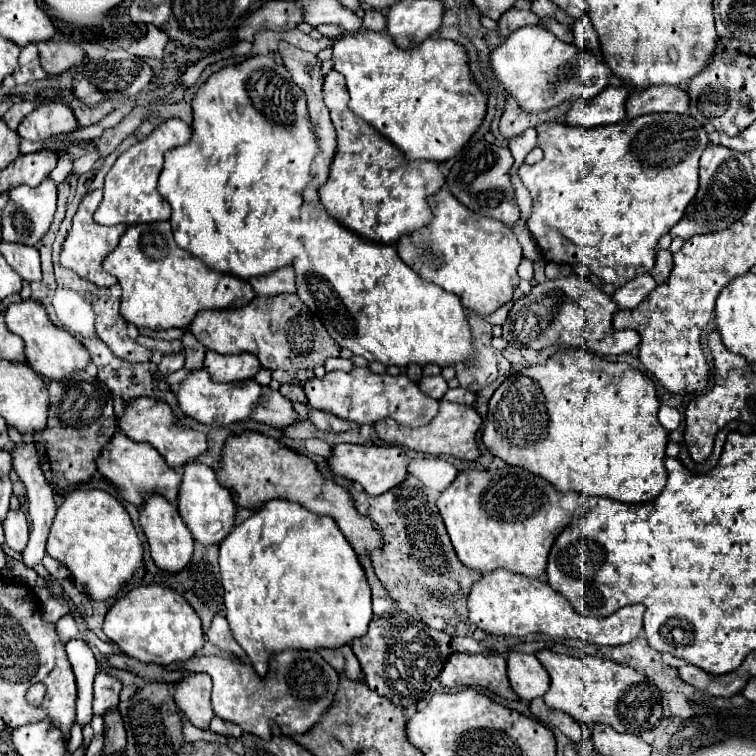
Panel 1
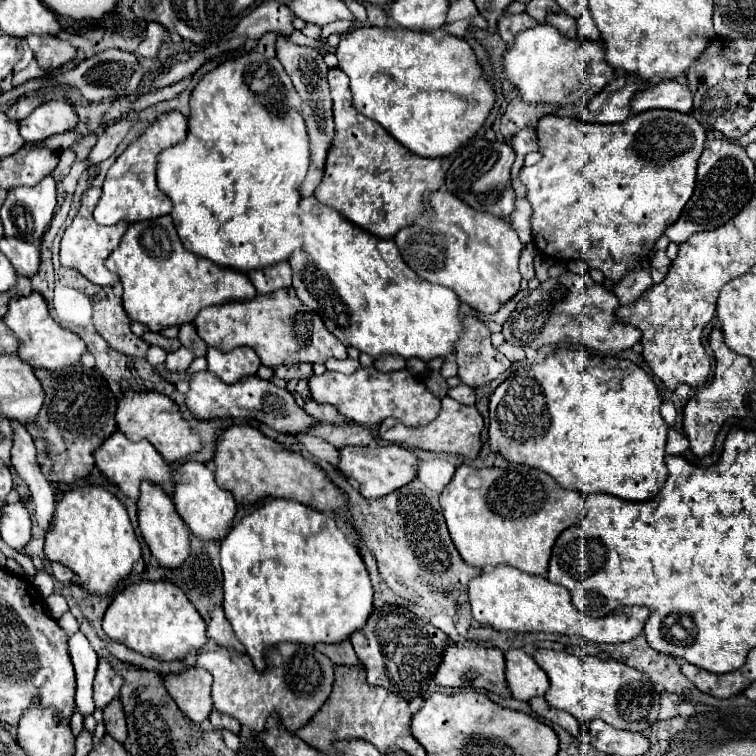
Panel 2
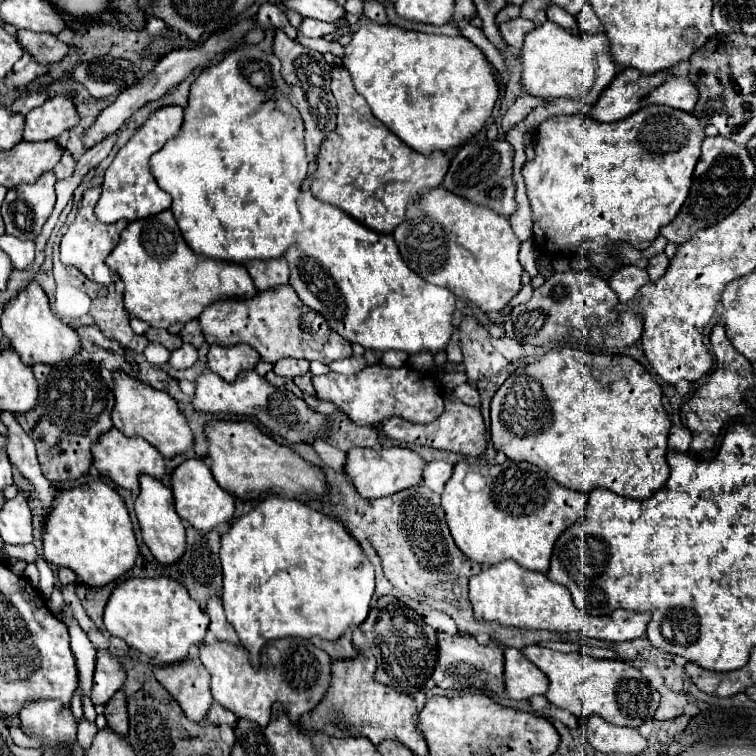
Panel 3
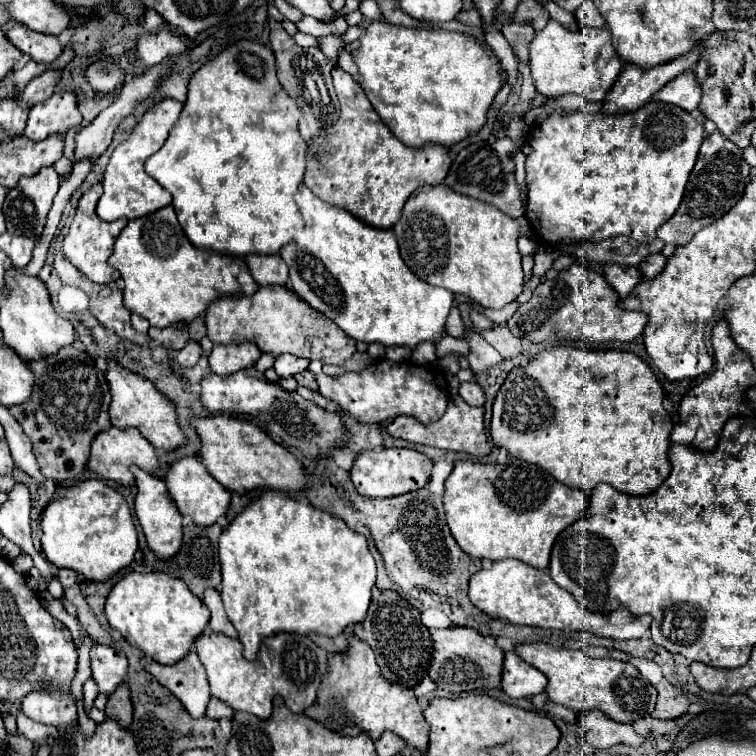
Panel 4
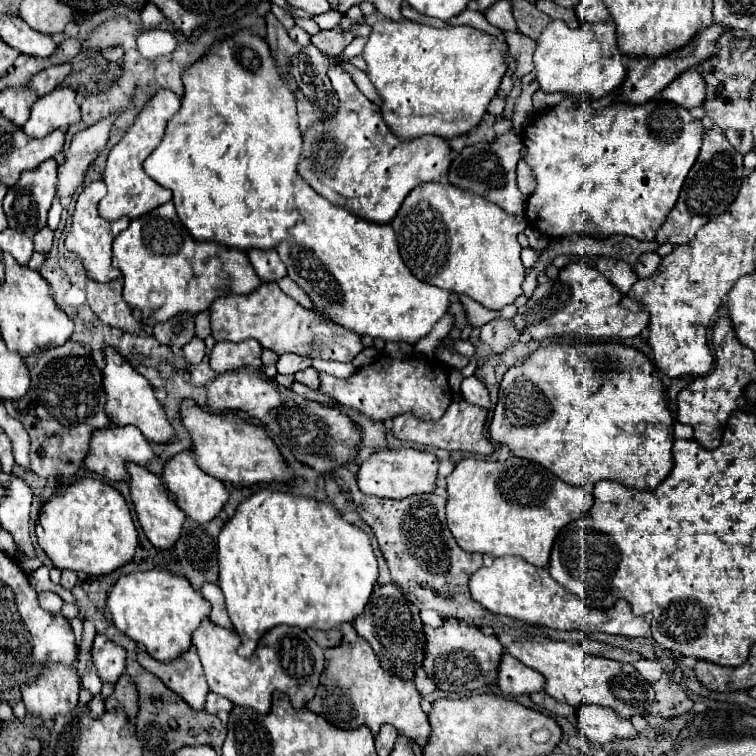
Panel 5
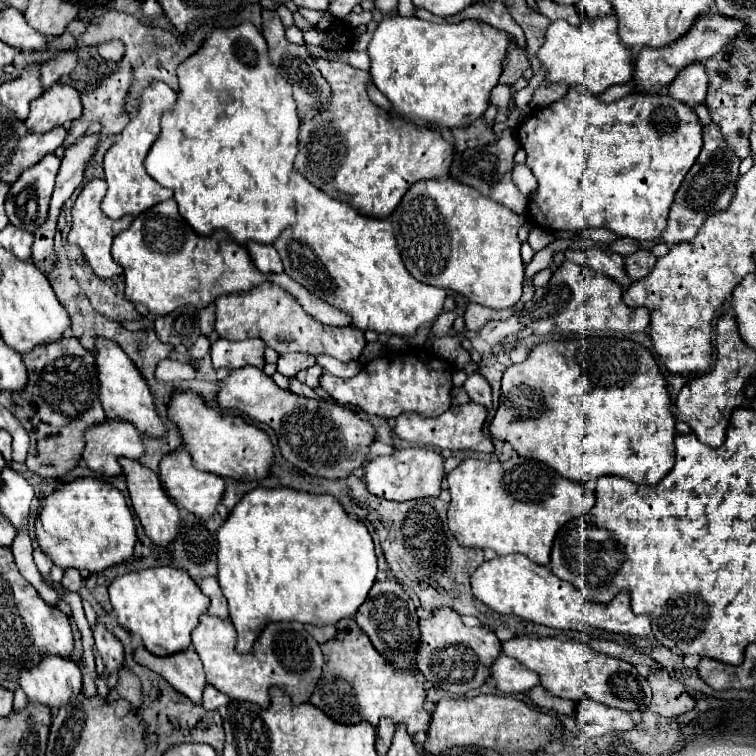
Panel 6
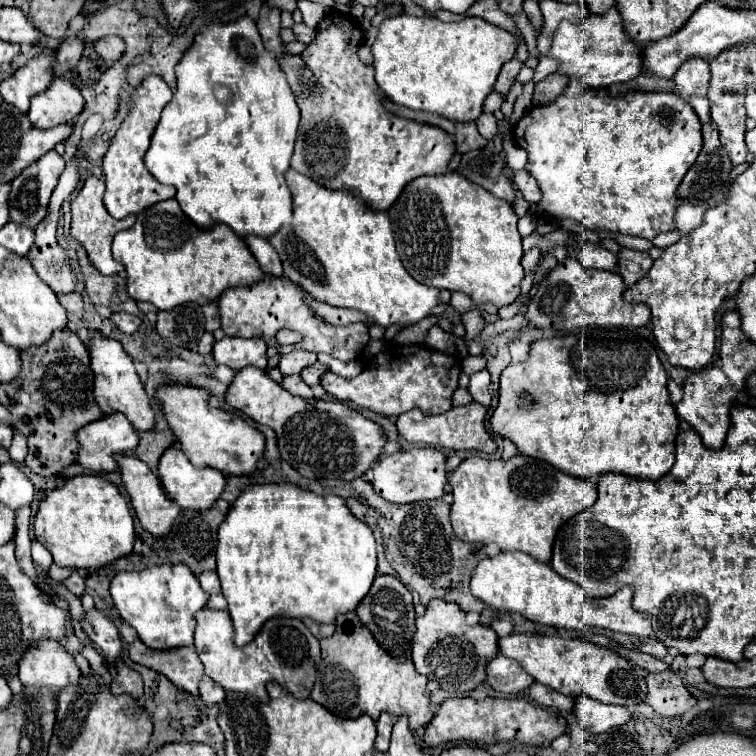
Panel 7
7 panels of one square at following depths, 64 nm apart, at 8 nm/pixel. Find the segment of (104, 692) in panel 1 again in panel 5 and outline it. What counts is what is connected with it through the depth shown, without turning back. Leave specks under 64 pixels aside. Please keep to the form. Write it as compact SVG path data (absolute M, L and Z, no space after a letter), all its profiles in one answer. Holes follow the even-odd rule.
M96 634L92 644L92 658L102 682L116 682L126 668L126 650L104 634Z

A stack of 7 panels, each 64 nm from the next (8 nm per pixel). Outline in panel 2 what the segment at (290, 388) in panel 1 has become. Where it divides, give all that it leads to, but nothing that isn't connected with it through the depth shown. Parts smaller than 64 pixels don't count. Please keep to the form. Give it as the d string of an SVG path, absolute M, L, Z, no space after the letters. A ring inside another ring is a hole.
M290 380L286 386L292 394L300 394L304 400L310 398L310 388L308 388L308 380Z

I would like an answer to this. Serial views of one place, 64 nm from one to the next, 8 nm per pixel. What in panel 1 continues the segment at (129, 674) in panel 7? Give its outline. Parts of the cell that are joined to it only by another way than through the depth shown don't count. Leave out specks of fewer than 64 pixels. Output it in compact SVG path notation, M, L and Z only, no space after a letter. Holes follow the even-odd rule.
M112 708L104 714L104 754L124 752L124 744L126 744L124 724L120 720L118 708Z

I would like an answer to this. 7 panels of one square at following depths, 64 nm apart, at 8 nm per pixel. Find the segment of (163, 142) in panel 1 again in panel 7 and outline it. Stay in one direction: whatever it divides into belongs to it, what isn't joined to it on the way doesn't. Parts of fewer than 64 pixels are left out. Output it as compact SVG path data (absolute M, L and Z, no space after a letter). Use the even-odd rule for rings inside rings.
M146 76L130 96L130 112L118 132L114 134L110 148L104 156L104 204L112 218L126 218L128 214L138 214L144 208L174 198L176 190L172 186L160 184L144 166L144 154L150 146L150 136L158 124L162 108L172 100L170 86L160 80L160 76Z

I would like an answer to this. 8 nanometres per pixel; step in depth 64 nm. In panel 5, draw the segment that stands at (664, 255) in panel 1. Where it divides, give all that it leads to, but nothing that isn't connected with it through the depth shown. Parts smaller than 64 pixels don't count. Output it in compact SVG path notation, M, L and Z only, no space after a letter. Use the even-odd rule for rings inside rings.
M644 252L644 254L640 254L640 258L632 266L632 270L636 272L638 278L648 278L648 276L652 276L656 272L660 262L662 262L662 258L656 252Z

